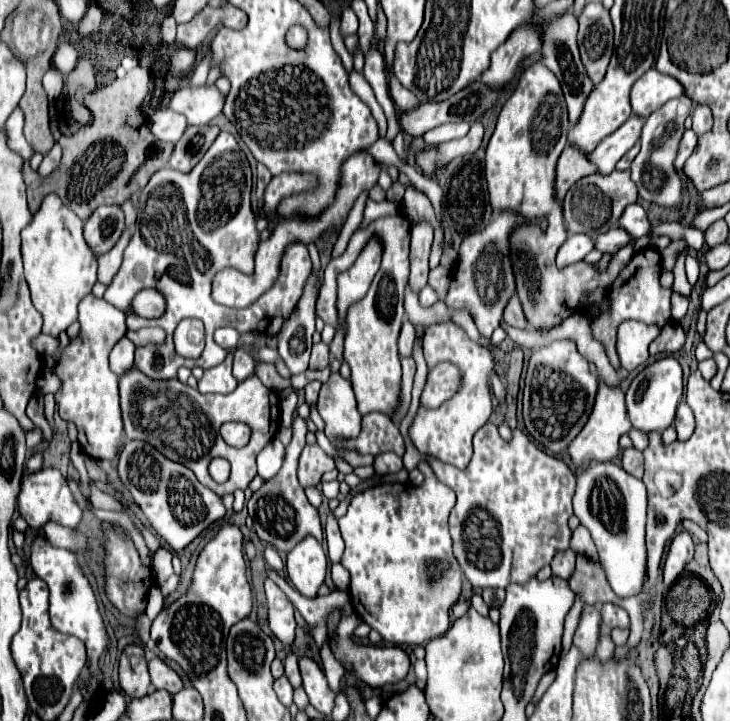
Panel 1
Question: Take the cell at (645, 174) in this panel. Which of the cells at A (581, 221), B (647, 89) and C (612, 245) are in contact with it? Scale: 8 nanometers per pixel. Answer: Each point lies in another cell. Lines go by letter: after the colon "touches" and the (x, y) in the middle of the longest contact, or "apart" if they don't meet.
A: touches (635, 185)
B: touches (664, 104)
C: apart

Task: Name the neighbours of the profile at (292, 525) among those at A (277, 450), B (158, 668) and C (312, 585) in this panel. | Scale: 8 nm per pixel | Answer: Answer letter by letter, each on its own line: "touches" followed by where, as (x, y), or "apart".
A: touches (281, 465)
B: apart
C: touches (302, 540)

